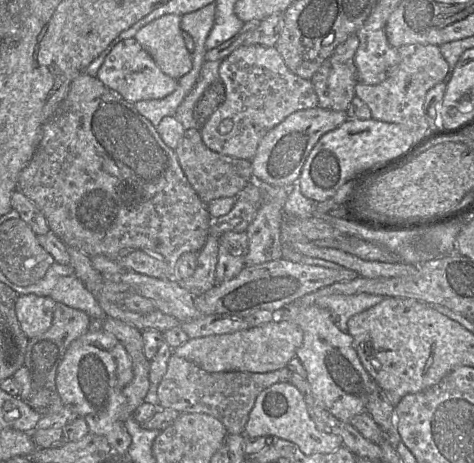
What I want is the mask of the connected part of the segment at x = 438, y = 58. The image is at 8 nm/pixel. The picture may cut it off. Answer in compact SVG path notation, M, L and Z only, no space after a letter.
M406 44L397 48L398 65L381 83L367 85L357 82L355 94L370 108L372 118L404 126L413 135L413 142L422 140L432 130L426 120L424 102L427 92L444 81L448 73L448 63L440 47L434 44Z

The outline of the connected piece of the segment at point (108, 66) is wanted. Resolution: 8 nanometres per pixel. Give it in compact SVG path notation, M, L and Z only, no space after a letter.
M134 38L122 40L112 48L97 72L97 79L106 87L118 91L131 103L164 98L177 87L177 80L163 73L150 54Z

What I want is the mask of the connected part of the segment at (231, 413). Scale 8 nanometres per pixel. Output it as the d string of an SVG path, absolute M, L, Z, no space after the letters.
M172 353L165 375L157 386L158 406L161 409L173 409L182 413L204 413L218 419L225 427L227 434L243 435L249 414L257 396L266 388L276 383L288 382L291 372L287 367L266 372L207 372L193 362Z

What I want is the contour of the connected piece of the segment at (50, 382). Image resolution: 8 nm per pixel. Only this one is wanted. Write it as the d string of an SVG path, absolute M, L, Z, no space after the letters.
M56 302L50 328L43 334L28 340L24 366L30 374L31 390L24 402L40 415L54 414L63 408L56 387L57 369L69 345L88 331L89 324L90 317L85 312Z

